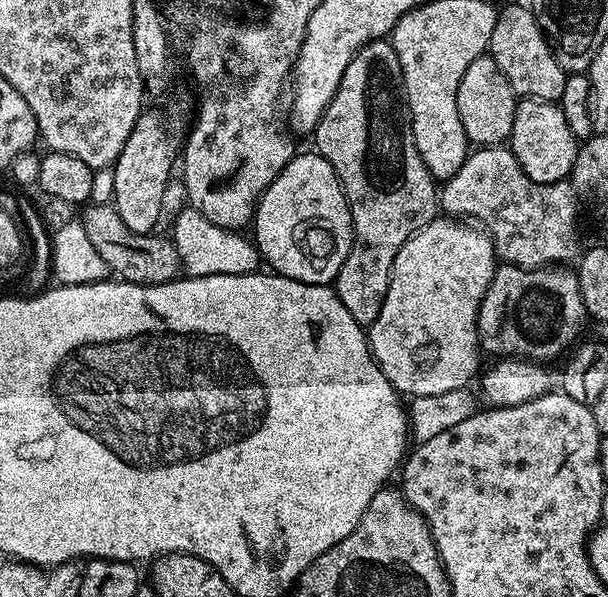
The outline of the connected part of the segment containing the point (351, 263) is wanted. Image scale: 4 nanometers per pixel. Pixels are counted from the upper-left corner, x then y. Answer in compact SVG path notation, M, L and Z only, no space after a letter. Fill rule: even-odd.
M384 39L364 44L343 70L343 78L335 90L335 96L331 98L323 118L319 118L317 129L311 133L311 140L317 143L314 144L316 152L331 162L351 210L353 245L343 266L339 266L335 291L339 302L347 306L351 318L355 318L355 322L362 326L373 324L375 318L379 318L379 310L383 310L383 298L387 298L395 254L399 254L401 247L416 232L423 230L423 226L439 216L438 185L427 166L423 166L423 158L419 158L402 101L398 93L397 96L393 93L398 91L400 83L401 67L392 43Z

